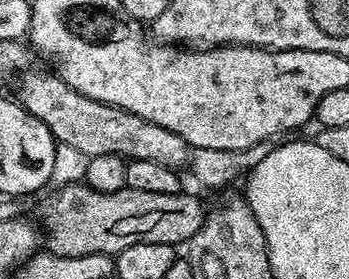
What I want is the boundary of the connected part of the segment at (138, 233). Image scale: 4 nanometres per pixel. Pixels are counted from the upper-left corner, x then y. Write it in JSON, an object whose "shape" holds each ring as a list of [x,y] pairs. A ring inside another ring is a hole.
{"shape":[[[84,182],[63,184],[51,196],[41,197],[37,223],[45,239],[46,236],[50,239],[49,252],[64,258],[81,258],[84,254],[115,257],[120,250],[144,242],[181,246],[190,241],[206,221],[207,209],[202,208],[201,202],[188,192],[148,194],[148,190],[128,187],[115,192],[96,192]],[[81,200],[86,200],[87,212],[74,208],[74,204]]]}

